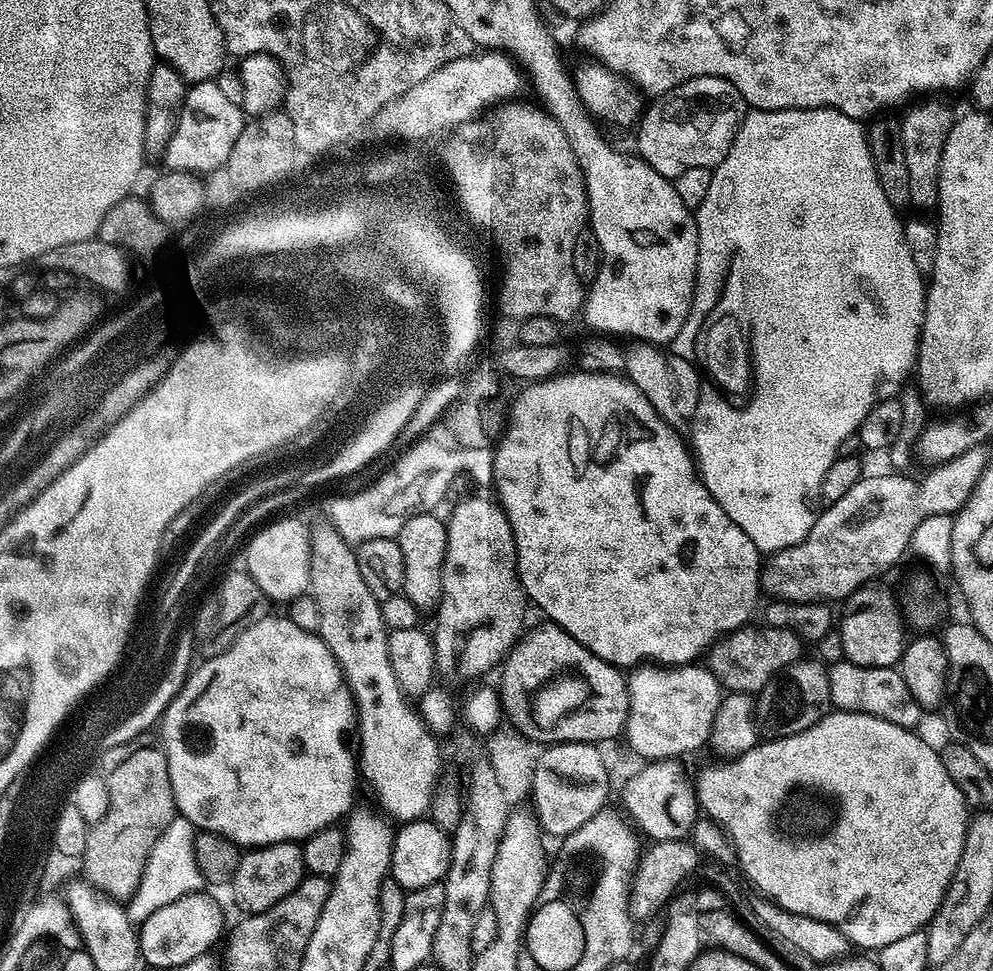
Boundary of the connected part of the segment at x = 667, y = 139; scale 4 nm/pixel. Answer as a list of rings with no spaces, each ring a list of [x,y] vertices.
[[[717,76],[688,80],[649,104],[635,129],[635,151],[658,174],[669,178],[690,170],[690,166],[713,169],[720,164],[746,115],[742,94],[731,82]]]

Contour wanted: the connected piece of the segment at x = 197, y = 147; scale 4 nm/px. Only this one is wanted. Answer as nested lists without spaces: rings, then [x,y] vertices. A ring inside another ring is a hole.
[[[204,80],[191,85],[184,93],[184,105],[176,117],[176,129],[164,151],[163,163],[173,172],[194,172],[211,174],[219,159],[230,156],[238,134],[242,134],[246,117],[244,109],[229,102],[222,90],[218,90],[215,80]]]

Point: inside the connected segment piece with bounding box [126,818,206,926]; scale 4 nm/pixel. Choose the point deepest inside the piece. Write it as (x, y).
(172, 871)

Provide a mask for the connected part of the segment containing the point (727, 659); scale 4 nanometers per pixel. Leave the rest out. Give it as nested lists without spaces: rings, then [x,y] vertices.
[[[745,626],[720,637],[711,648],[707,649],[706,667],[721,689],[728,692],[747,692],[755,694],[766,686],[771,676],[777,676],[788,664],[801,659],[802,641],[788,628],[752,628]]]

